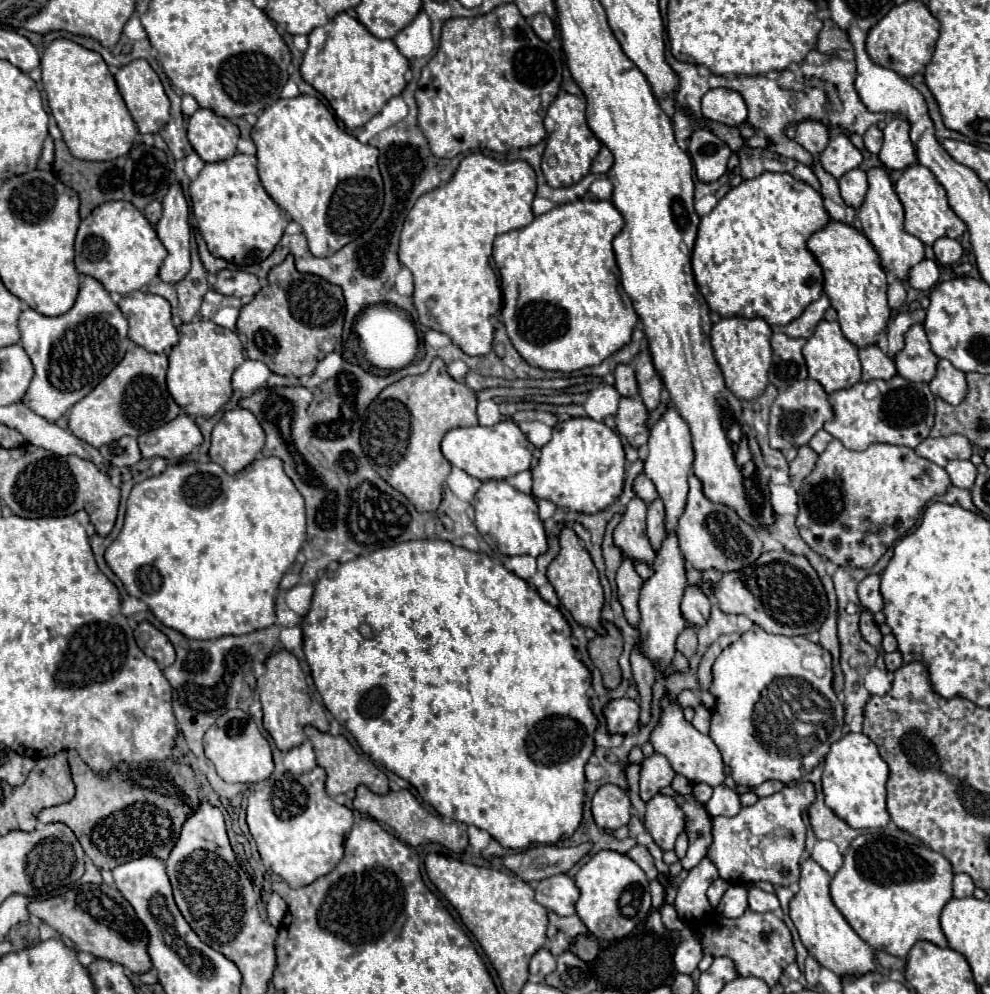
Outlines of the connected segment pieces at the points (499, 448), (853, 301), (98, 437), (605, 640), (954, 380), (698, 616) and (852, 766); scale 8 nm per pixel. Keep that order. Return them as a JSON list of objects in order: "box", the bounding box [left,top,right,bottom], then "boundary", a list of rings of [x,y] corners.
[{"box":[442,420,536,482],"boundary":[[[512,420],[498,422],[496,426],[472,426],[472,428],[454,428],[442,438],[442,454],[444,458],[462,468],[466,474],[486,482],[486,480],[506,480],[518,472],[532,468],[536,448],[528,442],[528,438],[520,432],[518,424]]]},{"box":[808,218,890,348],"boundary":[[[830,218],[830,222],[816,230],[808,242],[808,250],[816,258],[824,274],[824,292],[828,294],[832,308],[838,312],[838,322],[844,336],[858,348],[878,342],[878,334],[886,328],[890,318],[886,288],[888,278],[880,266],[880,258],[868,238],[846,222]]]},{"box":[68,346,180,448],"boundary":[[[134,346],[86,398],[74,404],[68,416],[68,428],[76,438],[100,448],[120,440],[122,436],[138,438],[148,430],[164,426],[180,414],[180,406],[172,400],[166,388],[166,370],[166,354],[152,354]]]},{"box":[588,634,622,690],"boundary":[[[608,634],[608,636],[596,636],[594,640],[588,642],[588,654],[594,662],[594,666],[602,672],[604,678],[604,686],[608,690],[616,688],[620,684],[620,666],[618,666],[618,658],[622,654],[622,636],[616,634]]]},{"box":[930,360,968,404],"boundary":[[[938,360],[936,364],[936,376],[930,382],[930,390],[934,396],[940,396],[948,404],[960,404],[966,396],[968,384],[966,374],[956,370],[948,360]]]},{"box":[680,586,710,628],"boundary":[[[688,586],[680,602],[680,614],[686,620],[686,624],[702,628],[710,618],[710,606],[710,598],[704,592],[700,592],[700,588]]]},{"box":[822,734,890,828],"boundary":[[[846,734],[830,746],[824,760],[822,790],[826,806],[852,828],[880,828],[890,822],[886,810],[888,766],[866,734]]]}]

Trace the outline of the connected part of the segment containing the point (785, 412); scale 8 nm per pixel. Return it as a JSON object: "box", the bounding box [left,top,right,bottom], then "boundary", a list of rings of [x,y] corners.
{"box":[768,378,834,450],"boundary":[[[806,378],[806,380],[794,382],[782,394],[778,394],[778,398],[776,398],[774,406],[772,406],[770,432],[768,432],[770,446],[776,448],[776,450],[788,450],[790,446],[800,448],[800,446],[808,444],[810,438],[822,428],[822,424],[832,420],[832,418],[834,418],[834,412],[832,412],[830,404],[828,404],[826,392],[816,380]]]}

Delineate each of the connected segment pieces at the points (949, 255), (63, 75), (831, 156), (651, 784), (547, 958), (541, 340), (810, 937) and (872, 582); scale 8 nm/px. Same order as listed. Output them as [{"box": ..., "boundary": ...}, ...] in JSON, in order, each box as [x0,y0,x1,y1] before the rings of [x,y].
[{"box":[932,238,962,264],"boundary":[[[938,238],[932,246],[934,256],[940,264],[954,264],[962,256],[962,246],[958,240],[952,238]]]},{"box":[40,38,138,160],"boundary":[[[58,38],[44,50],[40,68],[50,112],[72,156],[80,160],[112,160],[128,154],[138,128],[118,92],[114,76],[98,52]]]},{"box":[820,134,862,180],"boundary":[[[838,134],[830,140],[826,150],[820,154],[820,164],[822,168],[832,174],[836,180],[844,176],[846,172],[858,168],[862,164],[862,154],[860,150],[848,140],[848,136]]]},{"box":[640,752,676,802],"boundary":[[[654,752],[650,758],[642,762],[640,768],[640,798],[648,802],[654,794],[658,794],[660,788],[670,786],[674,776],[676,772],[672,770],[670,762],[662,754]]]},{"box":[530,948,556,976],"boundary":[[[546,948],[538,950],[530,960],[530,974],[548,976],[552,970],[556,970],[556,958]]]},{"box":[492,198,638,372],"boundary":[[[584,198],[584,200],[574,200],[574,202],[568,202],[568,204],[554,206],[550,212],[546,212],[546,214],[542,214],[542,216],[536,216],[530,226],[524,226],[524,228],[520,228],[520,230],[512,230],[512,232],[506,232],[506,234],[496,236],[492,256],[494,256],[494,262],[496,262],[498,270],[500,270],[500,286],[502,286],[502,296],[504,296],[502,320],[504,320],[506,334],[508,334],[510,342],[514,344],[514,348],[518,350],[518,354],[520,354],[530,366],[536,366],[536,368],[542,368],[542,370],[572,372],[572,370],[580,370],[580,368],[586,368],[586,366],[596,366],[596,364],[600,364],[600,362],[606,360],[610,354],[618,352],[622,346],[626,346],[626,344],[630,342],[634,324],[638,322],[638,314],[634,312],[630,298],[624,294],[624,290],[622,290],[622,286],[620,286],[618,270],[616,270],[616,258],[614,258],[614,250],[612,250],[612,240],[614,240],[614,236],[622,230],[622,226],[624,226],[624,220],[622,220],[620,212],[614,208],[612,202],[602,202],[602,200]]]},{"box":[790,858,876,976],"boundary":[[[812,858],[800,862],[800,890],[790,900],[790,918],[800,934],[800,940],[806,946],[806,950],[820,962],[820,966],[832,970],[838,976],[844,976],[844,974],[860,976],[860,974],[872,972],[872,970],[876,970],[874,952],[852,930],[852,926],[834,906],[834,902],[830,898],[830,890],[828,890],[830,880],[832,880],[832,876]]]},{"box":[858,574,884,612],"boundary":[[[870,574],[858,584],[858,598],[866,610],[880,612],[884,606],[882,596],[880,596],[880,576]]]}]

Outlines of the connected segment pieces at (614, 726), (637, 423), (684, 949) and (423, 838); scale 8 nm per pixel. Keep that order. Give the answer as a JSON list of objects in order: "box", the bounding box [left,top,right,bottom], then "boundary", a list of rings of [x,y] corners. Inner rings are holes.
[{"box":[604,698,640,734],"boundary":[[[620,698],[604,706],[604,718],[610,734],[632,734],[638,728],[640,706],[636,700]]]},{"box":[616,396,648,448],"boundary":[[[638,396],[636,398],[620,398],[620,406],[616,412],[616,430],[634,448],[640,448],[648,442],[646,420],[648,420],[648,410]]]},{"box":[660,904,704,974],"boundary":[[[664,904],[660,908],[660,914],[662,914],[662,922],[670,928],[670,930],[678,930],[680,932],[681,942],[676,947],[674,952],[674,968],[676,972],[682,972],[682,974],[692,974],[700,962],[700,958],[704,956],[702,954],[702,946],[694,940],[692,936],[692,930],[680,920],[676,918],[675,908]],[[670,916],[670,918],[666,918]]]},{"box":[354,786,468,852],"boundary":[[[360,786],[356,790],[356,800],[354,800],[354,808],[362,814],[372,816],[378,822],[388,824],[392,830],[396,830],[398,838],[410,846],[420,846],[424,842],[438,842],[446,848],[450,848],[452,852],[464,852],[464,848],[468,846],[468,836],[466,830],[460,828],[458,824],[448,824],[442,818],[430,814],[428,810],[424,810],[424,806],[408,792],[408,790],[398,790],[398,792],[388,792],[384,796],[374,794],[372,790],[368,790],[366,786]]]}]

